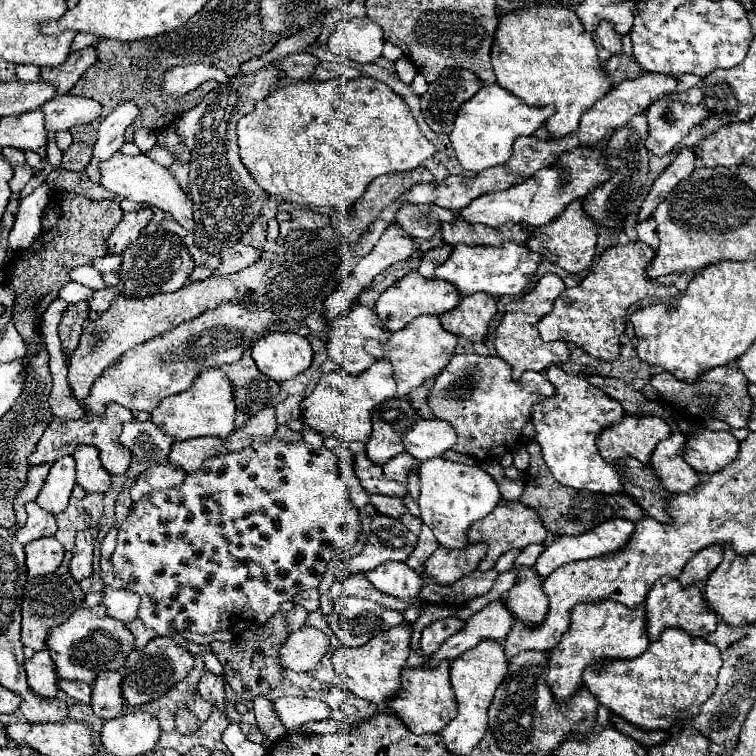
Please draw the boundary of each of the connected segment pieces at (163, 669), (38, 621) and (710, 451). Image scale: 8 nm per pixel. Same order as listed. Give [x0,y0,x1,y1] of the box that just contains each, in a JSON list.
[[124,638,194,706],[22,574,84,652],[684,430,740,474]]

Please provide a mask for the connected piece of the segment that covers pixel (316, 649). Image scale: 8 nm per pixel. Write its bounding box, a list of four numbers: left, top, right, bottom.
[280,626,328,672]

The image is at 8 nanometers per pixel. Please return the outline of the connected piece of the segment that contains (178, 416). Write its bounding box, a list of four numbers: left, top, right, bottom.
[152,368,234,440]

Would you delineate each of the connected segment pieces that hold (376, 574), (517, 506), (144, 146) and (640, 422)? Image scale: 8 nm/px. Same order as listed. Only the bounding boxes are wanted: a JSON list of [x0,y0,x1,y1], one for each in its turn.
[[366,562,428,622],[468,500,548,570],[134,128,156,152],[598,416,670,466]]

